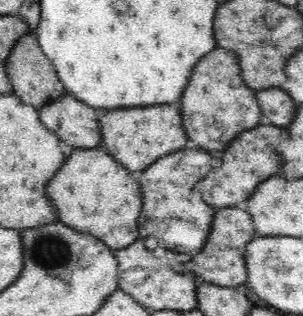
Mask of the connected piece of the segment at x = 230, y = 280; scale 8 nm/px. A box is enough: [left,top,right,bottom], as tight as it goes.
[185,206,256,289]

